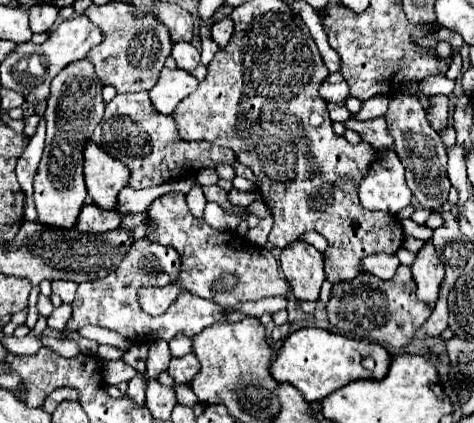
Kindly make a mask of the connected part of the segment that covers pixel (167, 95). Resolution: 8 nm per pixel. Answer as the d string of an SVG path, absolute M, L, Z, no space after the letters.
M162 69L158 83L150 91L150 99L156 111L164 115L172 115L176 105L190 93L198 89L198 79L182 69Z

